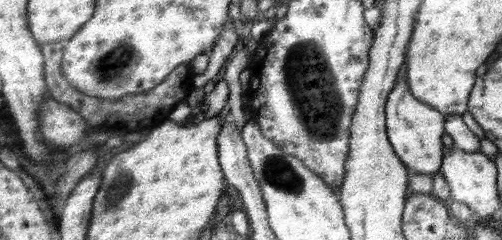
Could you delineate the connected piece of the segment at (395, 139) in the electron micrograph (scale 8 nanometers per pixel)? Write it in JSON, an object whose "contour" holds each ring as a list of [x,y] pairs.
{"contour":[[[406,73],[399,75],[399,83],[391,91],[386,103],[386,127],[389,132],[390,142],[394,150],[398,152],[399,159],[411,167],[414,173],[427,175],[437,173],[441,166],[441,159],[445,153],[441,153],[441,133],[444,130],[445,116],[437,108],[430,104],[423,103],[410,91],[410,81]]]}

